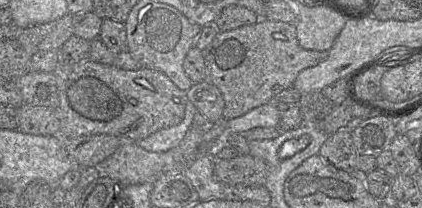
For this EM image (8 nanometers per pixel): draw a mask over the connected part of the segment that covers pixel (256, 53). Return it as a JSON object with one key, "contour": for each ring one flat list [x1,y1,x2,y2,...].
{"contour":[[259,18,254,24,243,25,227,31,218,31,212,42,202,50,207,68,207,79,222,93,225,108,222,118,209,124,205,131,205,139,196,154,214,154,221,144,227,144,227,135,233,132,227,130,227,122,240,117,250,110,275,101,275,97,285,89,292,87,299,74,305,68,317,65,325,59,328,51,304,49,297,40,294,23]]}

